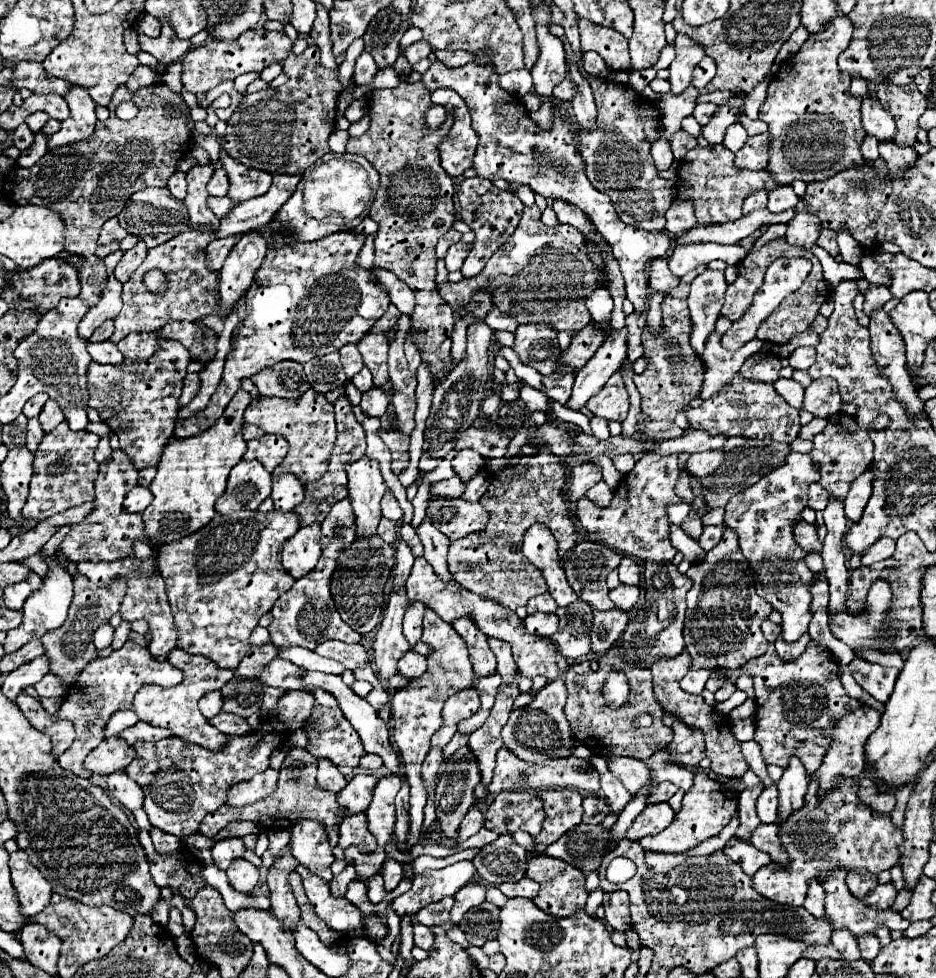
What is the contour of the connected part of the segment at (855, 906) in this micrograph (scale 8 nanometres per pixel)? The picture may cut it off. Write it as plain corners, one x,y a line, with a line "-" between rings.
839,869
835,873
831,873
827,879
823,879
823,887
825,887
825,913
827,913
827,919
833,927
833,931
837,931
839,927
847,927
847,931
851,931
851,935
859,937
859,935
867,935
867,933
875,933
877,927
889,927
889,929
897,929
897,931
903,931
909,927
909,921
901,917
901,913
893,911
893,909
873,909
873,907
867,907
865,903
861,903
859,899
855,899
851,895
851,891
847,889
847,883
845,883
845,875
847,871

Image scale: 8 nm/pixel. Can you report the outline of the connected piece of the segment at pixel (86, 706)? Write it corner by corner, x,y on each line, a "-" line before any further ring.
133,631
133,635
129,635
129,639
125,641
125,645
121,649
113,651
105,659
97,657
95,661
91,661
79,675
79,681
75,681
69,687
65,703
61,705
59,713
55,713
55,719
73,721
77,737
75,737
73,745
65,751
65,755
59,759
59,765
79,777
89,777
91,773
85,771
81,767
81,763
103,739
103,727
105,727
107,719
111,717
111,713
115,713
117,709
131,709
133,697
143,685
153,683
153,685
161,685
161,687
173,687
181,679
183,679
183,671
173,667
169,661
163,661
163,663
157,661
149,651
147,639

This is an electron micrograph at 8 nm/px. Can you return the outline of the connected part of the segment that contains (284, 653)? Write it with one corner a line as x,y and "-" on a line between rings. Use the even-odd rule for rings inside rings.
278,647
278,656
299,667
307,667
307,669
313,669
313,671
323,671
323,673
335,673
335,675
341,675
345,671
345,667
333,659
327,659
327,657
319,657
315,651
307,651
307,649
301,649
301,647

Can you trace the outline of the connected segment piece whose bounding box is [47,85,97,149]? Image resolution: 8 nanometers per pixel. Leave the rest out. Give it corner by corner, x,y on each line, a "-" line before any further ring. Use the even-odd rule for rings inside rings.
75,85
67,95
65,101
71,107
71,115
61,123
61,129
53,133
47,141
49,149
63,147
67,143
85,141
95,133
95,101
89,97
87,89

